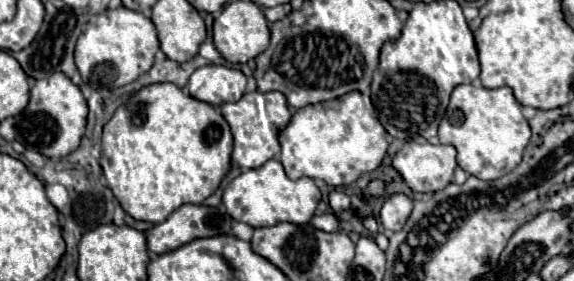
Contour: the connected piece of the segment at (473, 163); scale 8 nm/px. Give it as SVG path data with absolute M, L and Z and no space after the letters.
M457 85L451 93L451 103L447 107L447 113L439 123L439 141L443 145L453 145L457 149L459 167L479 179L499 179L511 173L519 165L523 157L523 149L529 143L529 137L531 137L531 127L523 117L521 105L517 103L509 87L485 89L481 85Z

